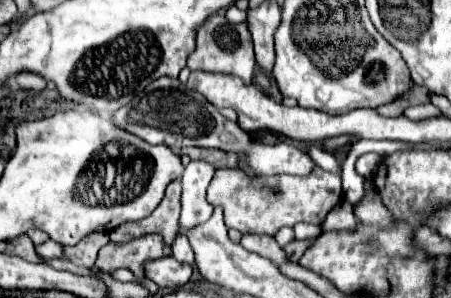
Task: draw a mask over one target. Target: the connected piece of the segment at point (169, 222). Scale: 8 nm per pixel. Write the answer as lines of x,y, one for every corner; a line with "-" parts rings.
174,179
166,187
166,195
162,203
154,209
154,213
142,221
126,223
114,231
110,231
112,243
126,243
134,241
138,237
158,233
164,239
164,245
172,247
172,243
178,237
178,219
180,219
180,197
182,197
182,183
180,179

